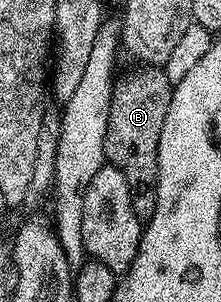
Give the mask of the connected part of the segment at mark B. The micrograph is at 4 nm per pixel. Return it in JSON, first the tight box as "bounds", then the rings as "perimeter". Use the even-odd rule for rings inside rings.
{"bounds":[105,66,173,222],"perimeter":[[[131,66],[127,73],[114,81],[109,106],[109,126],[105,130],[105,160],[112,164],[121,174],[125,174],[125,182],[131,188],[133,214],[137,214],[140,222],[153,218],[153,210],[157,206],[157,178],[159,177],[159,143],[161,142],[161,126],[165,126],[165,114],[169,114],[171,89],[173,82],[166,71],[159,66]]]}

